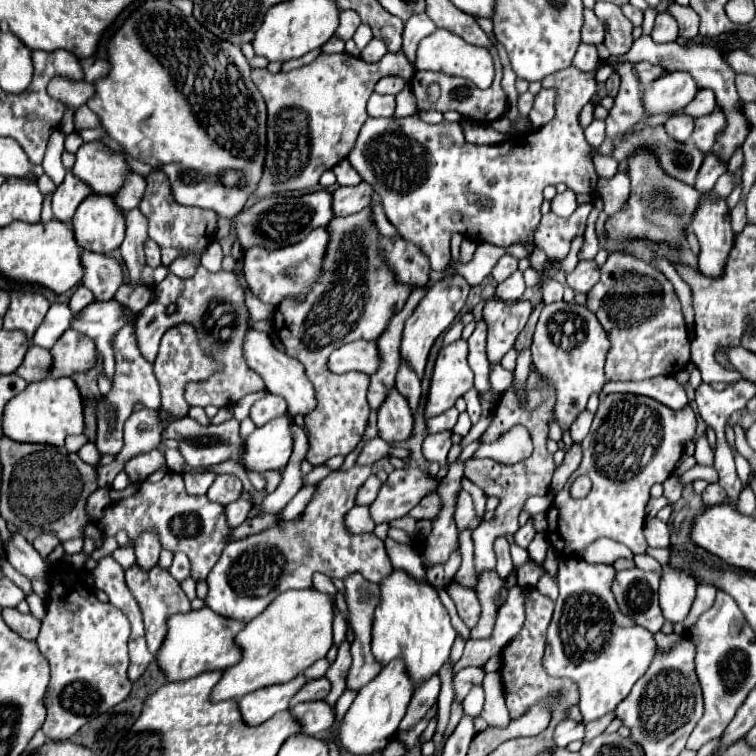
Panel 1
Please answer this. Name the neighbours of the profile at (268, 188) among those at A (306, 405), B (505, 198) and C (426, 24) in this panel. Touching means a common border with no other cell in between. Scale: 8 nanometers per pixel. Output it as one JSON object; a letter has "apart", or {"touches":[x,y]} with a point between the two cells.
{"A":"apart","B":{"touches":[357,137]},"C":{"touches":[406,56]}}

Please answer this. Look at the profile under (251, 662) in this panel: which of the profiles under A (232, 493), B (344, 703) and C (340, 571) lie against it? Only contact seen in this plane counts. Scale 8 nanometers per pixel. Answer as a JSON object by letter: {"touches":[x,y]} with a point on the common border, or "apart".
{"A":"apart","B":"apart","C":{"touches":[273,600]}}

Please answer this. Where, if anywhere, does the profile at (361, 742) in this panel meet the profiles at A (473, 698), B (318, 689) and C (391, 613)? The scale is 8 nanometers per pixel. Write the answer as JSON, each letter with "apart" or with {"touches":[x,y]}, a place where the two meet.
{"A":"apart","B":"apart","C":{"touches":[405,667]}}

